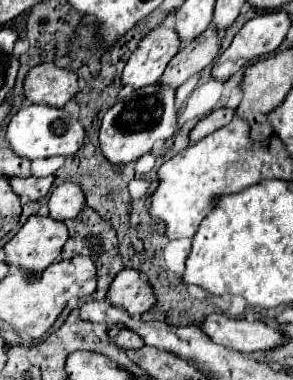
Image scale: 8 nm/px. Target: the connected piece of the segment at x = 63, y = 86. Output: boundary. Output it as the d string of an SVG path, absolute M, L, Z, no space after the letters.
M39 64L31 68L23 82L23 94L33 104L61 108L77 92L77 76L55 64Z

